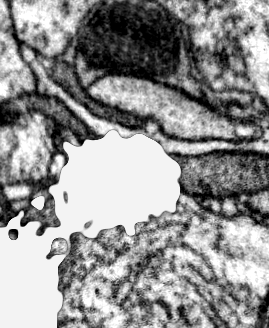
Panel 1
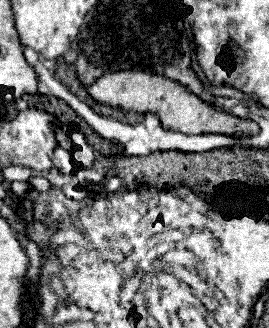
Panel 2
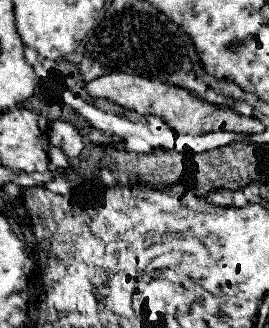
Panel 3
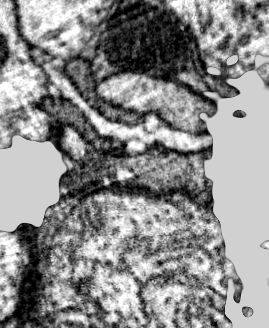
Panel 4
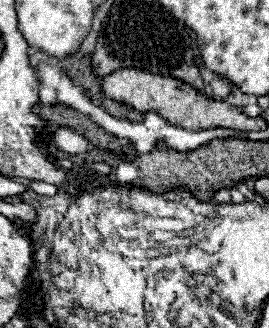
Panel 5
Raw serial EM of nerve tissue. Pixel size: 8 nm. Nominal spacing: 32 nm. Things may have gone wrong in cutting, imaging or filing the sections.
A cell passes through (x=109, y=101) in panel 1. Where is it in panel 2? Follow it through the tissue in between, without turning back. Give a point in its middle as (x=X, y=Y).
(x=180, y=111)

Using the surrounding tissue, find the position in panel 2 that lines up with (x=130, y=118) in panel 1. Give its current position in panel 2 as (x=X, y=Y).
(x=130, y=116)

